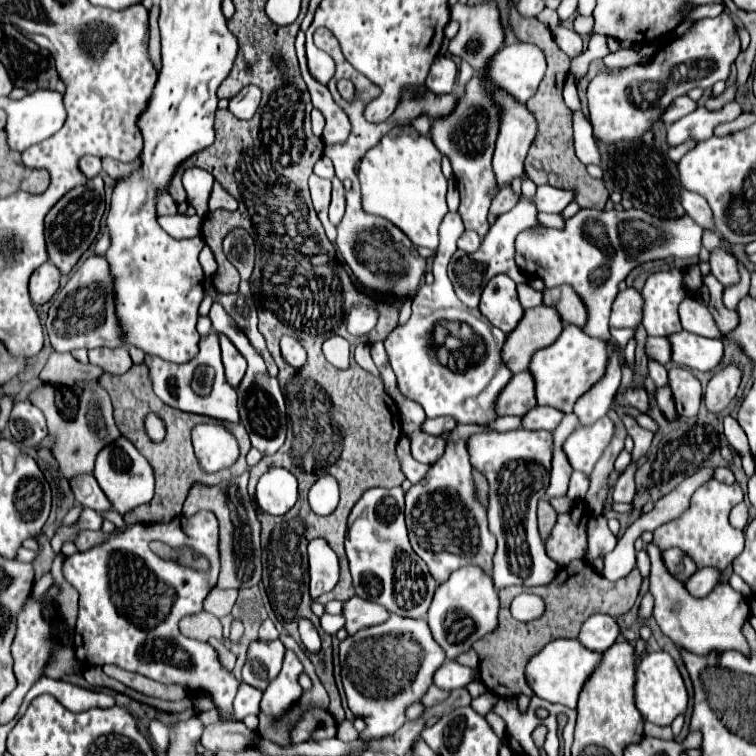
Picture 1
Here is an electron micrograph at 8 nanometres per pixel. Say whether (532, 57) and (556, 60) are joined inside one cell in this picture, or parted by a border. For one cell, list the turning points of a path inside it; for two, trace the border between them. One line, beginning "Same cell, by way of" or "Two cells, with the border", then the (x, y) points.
Two cells, with the border (519, 41), (537, 45), (545, 53), (547, 59), (547, 71), (538, 92), (534, 98), (528, 99), (526, 103)

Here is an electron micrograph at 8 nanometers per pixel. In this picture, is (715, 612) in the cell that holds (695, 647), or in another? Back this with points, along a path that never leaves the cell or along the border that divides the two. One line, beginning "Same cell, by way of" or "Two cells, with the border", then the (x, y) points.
Same cell, by way of (706, 626)

